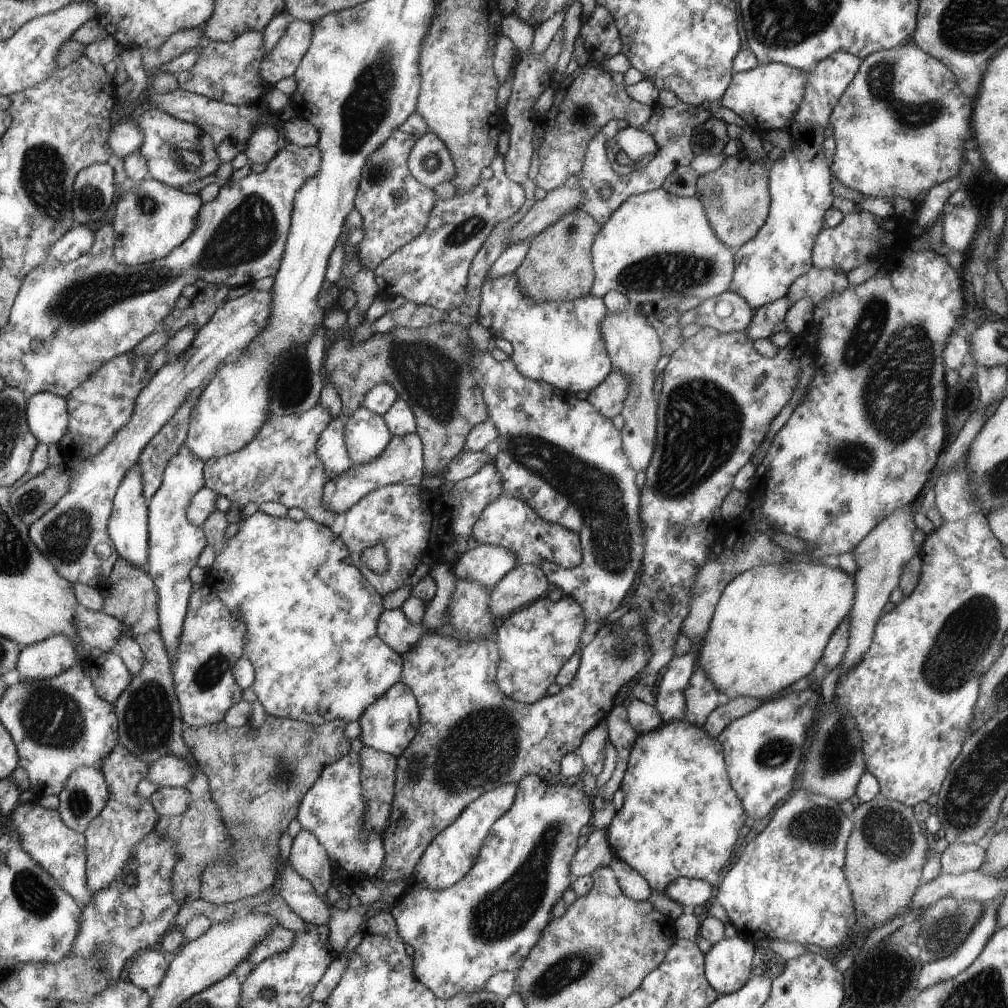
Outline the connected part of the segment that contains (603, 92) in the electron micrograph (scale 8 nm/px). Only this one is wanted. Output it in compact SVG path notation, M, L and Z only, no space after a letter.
M578 66L554 89L553 107L538 120L538 124L544 129L544 140L536 150L540 171L535 180L538 188L546 193L570 183L578 176L585 165L588 145L606 124L620 119L624 124L636 124L638 128L642 128L654 117L654 108L630 98L624 84L617 85L608 72L599 68Z

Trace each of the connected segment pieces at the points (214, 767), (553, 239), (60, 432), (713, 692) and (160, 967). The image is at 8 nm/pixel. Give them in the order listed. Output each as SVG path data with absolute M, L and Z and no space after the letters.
M268 715L260 728L254 728L251 723L235 728L226 725L224 721L199 728L186 727L186 745L189 746L200 770L209 778L213 800L225 817L230 836L234 836L234 848L230 850L230 856L224 856L218 863L211 863L205 872L202 872L201 899L224 905L257 896L260 892L274 887L278 862L268 858L276 856L278 838L296 818L296 812L299 812L306 792L309 792L326 767L341 760L344 754L351 750L350 742L346 738L346 726L348 722L340 718L319 726L310 726L306 722Z
M577 210L562 216L558 223L532 238L526 258L514 272L522 292L534 302L571 302L588 296L595 279L591 249L598 230L598 221Z
M50 392L27 397L26 418L38 441L60 445L69 428L69 404L66 398Z
M697 666L685 691L687 724L704 727L709 715L720 706L726 705L728 696L716 688L712 678Z
M146 950L136 956L133 964L130 964L128 978L131 984L144 989L153 998L168 969L169 961L164 954L158 950Z

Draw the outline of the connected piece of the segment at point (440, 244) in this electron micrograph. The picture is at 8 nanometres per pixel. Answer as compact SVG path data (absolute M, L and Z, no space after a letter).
M498 157L490 164L492 177L482 180L464 196L455 196L442 200L438 198L430 212L425 232L410 240L394 255L374 268L377 285L376 296L382 301L404 297L414 304L450 312L461 307L466 298L468 270L477 252L490 237L498 222L510 218L524 206L526 196L524 188L512 180L505 172L504 157Z

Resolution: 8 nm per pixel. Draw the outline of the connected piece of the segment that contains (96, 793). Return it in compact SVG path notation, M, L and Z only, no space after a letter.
M90 766L81 767L69 777L65 790L61 795L58 795L58 798L60 799L58 812L61 813L62 821L75 832L84 833L86 828L89 828L92 821L101 815L101 811L109 803L109 784L107 784L100 769Z

